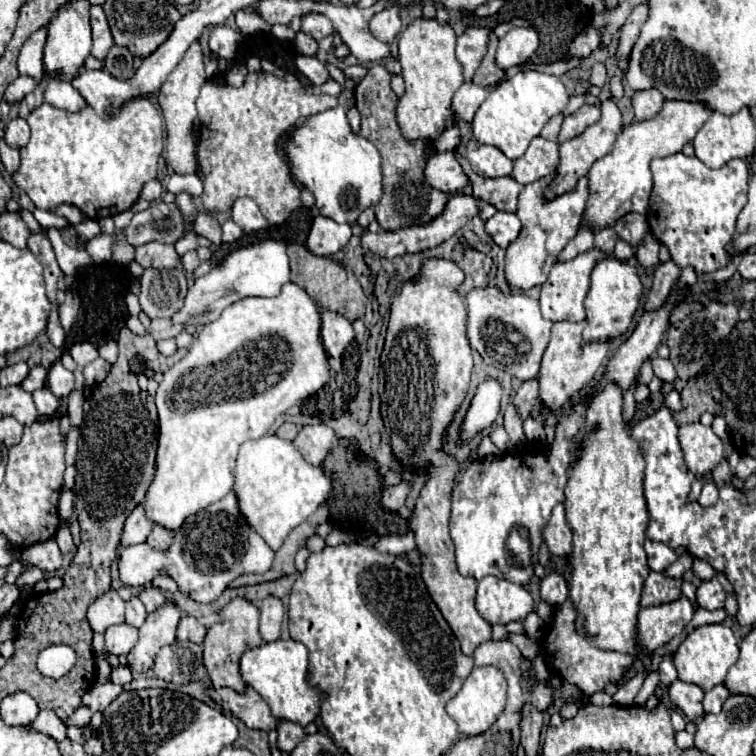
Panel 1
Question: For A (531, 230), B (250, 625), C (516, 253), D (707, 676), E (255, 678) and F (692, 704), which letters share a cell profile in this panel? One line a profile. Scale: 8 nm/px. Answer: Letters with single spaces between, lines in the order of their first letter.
A C
B
D
E
F

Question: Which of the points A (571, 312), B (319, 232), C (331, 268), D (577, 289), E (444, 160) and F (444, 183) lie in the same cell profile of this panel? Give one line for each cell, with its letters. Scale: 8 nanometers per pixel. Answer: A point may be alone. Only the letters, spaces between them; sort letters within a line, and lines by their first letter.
A D
B
C
E F

